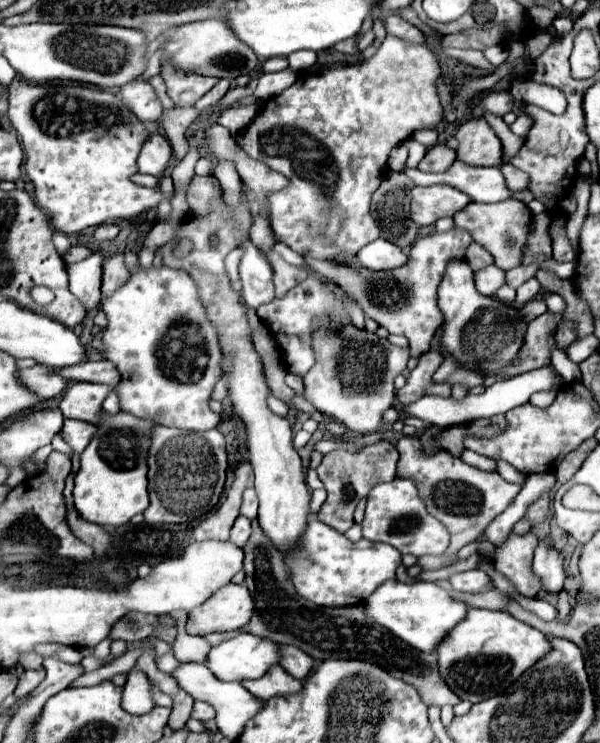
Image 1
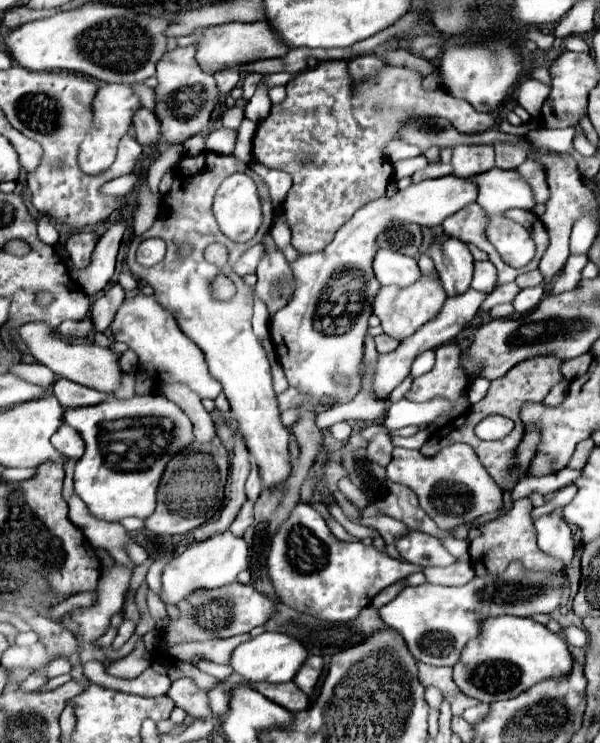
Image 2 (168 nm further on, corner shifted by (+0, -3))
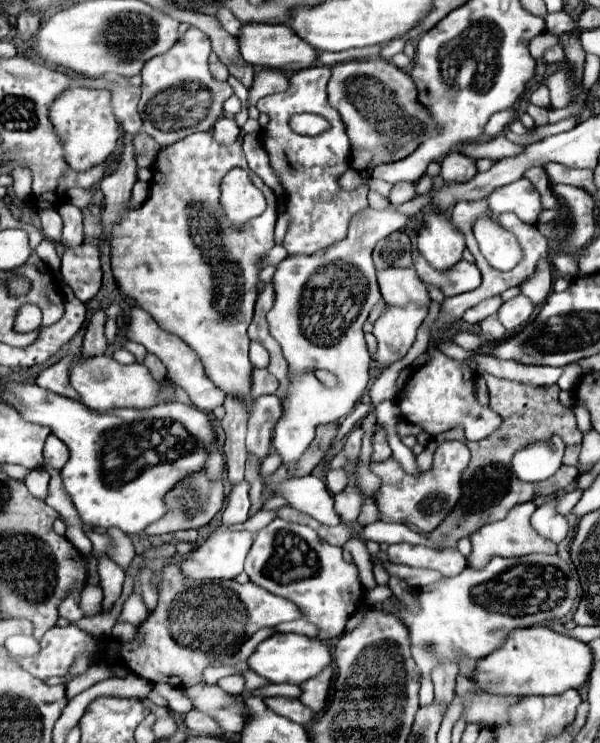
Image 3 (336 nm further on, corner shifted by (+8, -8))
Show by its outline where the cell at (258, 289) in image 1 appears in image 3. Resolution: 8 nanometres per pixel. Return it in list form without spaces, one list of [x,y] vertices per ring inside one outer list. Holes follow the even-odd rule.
[[[252,341],[250,343],[250,359],[254,367],[268,367],[268,351],[262,343]]]

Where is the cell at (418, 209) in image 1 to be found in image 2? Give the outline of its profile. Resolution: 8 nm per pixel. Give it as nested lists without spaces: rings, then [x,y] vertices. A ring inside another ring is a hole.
[[[448,174],[444,178],[434,178],[434,180],[424,180],[418,184],[410,184],[406,190],[398,190],[394,196],[390,198],[379,198],[368,202],[368,206],[360,208],[348,224],[344,224],[334,240],[316,254],[300,254],[294,262],[290,262],[292,274],[294,274],[294,282],[296,282],[296,290],[290,298],[290,302],[280,308],[274,316],[274,320],[270,320],[270,334],[272,334],[272,342],[276,348],[276,356],[284,368],[284,374],[290,382],[292,388],[300,390],[302,394],[308,396],[308,400],[304,404],[298,406],[298,410],[286,410],[282,412],[282,424],[286,428],[292,428],[300,414],[304,410],[308,412],[322,412],[328,406],[322,404],[324,398],[332,398],[336,404],[344,404],[350,402],[362,388],[362,358],[364,358],[364,338],[368,332],[368,318],[372,314],[372,298],[376,298],[376,290],[380,290],[380,282],[376,282],[376,276],[372,274],[372,258],[376,256],[378,250],[378,235],[387,228],[392,221],[396,222],[416,222],[420,226],[440,226],[448,216],[452,216],[454,212],[458,212],[460,208],[464,208],[466,204],[476,202],[478,196],[478,186],[476,182],[472,182],[470,178],[458,178],[454,174]],[[334,372],[344,372],[346,376],[352,378],[352,386],[350,388],[342,388],[336,386],[332,380]]]

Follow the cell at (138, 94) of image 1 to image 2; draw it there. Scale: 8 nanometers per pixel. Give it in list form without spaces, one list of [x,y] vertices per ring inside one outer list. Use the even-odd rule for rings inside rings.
[[[104,84],[98,88],[96,98],[92,102],[92,130],[86,136],[86,140],[80,144],[78,152],[78,164],[86,174],[98,174],[112,166],[116,158],[116,148],[120,138],[128,132],[128,126],[132,124],[132,114],[140,108],[140,98],[132,92],[132,86],[128,84]]]

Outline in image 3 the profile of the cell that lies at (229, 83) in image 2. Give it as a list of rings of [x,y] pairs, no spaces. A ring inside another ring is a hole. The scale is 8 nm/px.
[[[212,53],[210,55],[210,73],[214,75],[214,79],[218,81],[228,81],[228,69],[220,63],[220,59]]]

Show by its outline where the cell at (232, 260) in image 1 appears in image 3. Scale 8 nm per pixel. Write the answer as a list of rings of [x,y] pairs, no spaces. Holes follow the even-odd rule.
[[[275,245],[267,254],[260,260],[258,268],[264,269],[268,265],[277,265],[287,257],[288,253],[281,245]]]

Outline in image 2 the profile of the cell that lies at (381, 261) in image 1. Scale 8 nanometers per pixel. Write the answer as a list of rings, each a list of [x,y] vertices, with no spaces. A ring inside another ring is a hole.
[[[378,250],[374,258],[374,272],[382,286],[394,284],[394,286],[410,286],[412,282],[420,280],[420,268],[416,264],[416,258],[404,256],[394,250]]]

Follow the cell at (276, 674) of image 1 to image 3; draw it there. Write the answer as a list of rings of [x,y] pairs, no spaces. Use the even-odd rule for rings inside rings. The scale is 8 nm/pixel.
[[[266,697],[264,699],[266,707],[272,709],[274,713],[282,715],[282,717],[288,717],[290,721],[294,723],[300,723],[300,725],[306,725],[312,721],[312,711],[302,705],[298,699],[288,699],[288,697]]]

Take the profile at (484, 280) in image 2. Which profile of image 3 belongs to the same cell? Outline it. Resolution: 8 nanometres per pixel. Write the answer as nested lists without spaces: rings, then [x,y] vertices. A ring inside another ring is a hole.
[[[420,257],[416,259],[414,267],[424,283],[432,283],[432,285],[440,287],[446,297],[472,291],[480,285],[478,267],[468,261],[460,261],[456,267],[452,267],[452,271],[446,271],[446,273],[428,267],[428,263],[424,263],[424,259],[420,259]]]

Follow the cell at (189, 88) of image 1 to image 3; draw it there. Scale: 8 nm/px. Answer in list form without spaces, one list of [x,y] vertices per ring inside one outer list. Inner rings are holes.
[[[190,27],[170,51],[144,65],[140,117],[144,121],[144,131],[154,137],[160,147],[168,147],[196,131],[210,131],[222,115],[222,105],[232,95],[232,87],[212,79],[208,71],[210,53],[208,35]]]

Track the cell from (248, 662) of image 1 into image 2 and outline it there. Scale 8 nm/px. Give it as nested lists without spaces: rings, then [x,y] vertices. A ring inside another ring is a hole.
[[[264,632],[252,638],[250,642],[240,644],[232,652],[230,664],[236,674],[248,678],[250,682],[290,682],[300,670],[300,666],[306,662],[306,658],[308,658],[308,650],[304,650],[304,646],[296,642],[296,638],[280,632]]]

